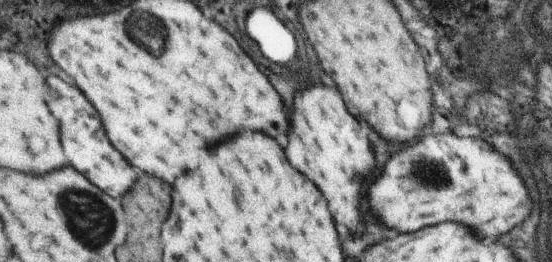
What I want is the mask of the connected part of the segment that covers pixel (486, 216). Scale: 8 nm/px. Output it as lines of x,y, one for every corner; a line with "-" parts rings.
429,134
413,144
403,146
387,160
381,176
369,188
369,202
373,214
393,230
415,232
423,226
433,226
437,222
457,222
475,228
479,236
499,236
517,226
529,212
529,196
521,186
521,178
509,166
509,162
499,156
489,144
477,138
457,138
453,134

